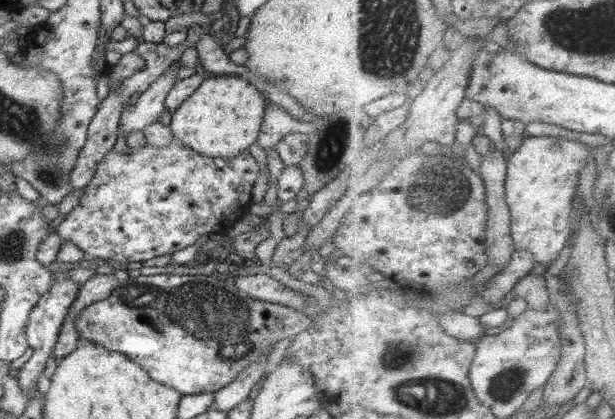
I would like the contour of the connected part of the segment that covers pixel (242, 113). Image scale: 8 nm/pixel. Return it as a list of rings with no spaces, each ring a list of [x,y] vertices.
[[[235,75],[205,79],[183,104],[171,113],[168,126],[183,146],[211,158],[239,156],[255,144],[264,119],[267,98],[249,81]]]

